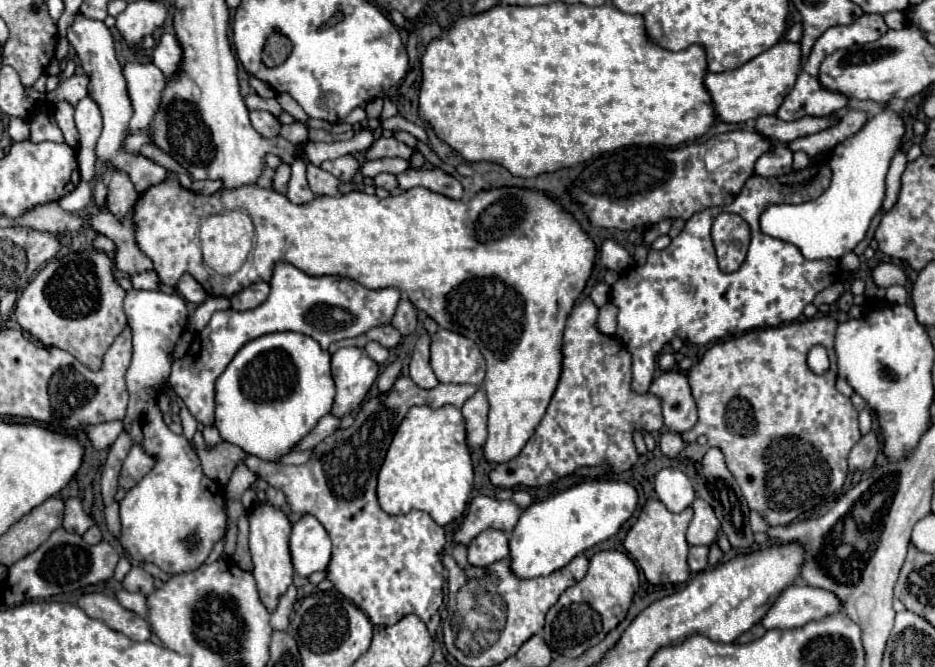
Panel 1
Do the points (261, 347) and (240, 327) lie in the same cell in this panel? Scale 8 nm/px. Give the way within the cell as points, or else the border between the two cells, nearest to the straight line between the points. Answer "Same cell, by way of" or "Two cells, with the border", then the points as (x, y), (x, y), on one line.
Two cells, with the border (216, 380), (226, 370), (228, 364), (240, 351), (240, 348), (248, 342), (260, 338), (260, 336), (290, 331), (310, 336), (316, 342)

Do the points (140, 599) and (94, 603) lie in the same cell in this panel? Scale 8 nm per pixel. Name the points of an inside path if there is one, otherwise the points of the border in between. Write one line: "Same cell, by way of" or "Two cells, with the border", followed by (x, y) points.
Two cells, with the border (114, 594), (118, 602), (126, 610), (131, 610), (138, 616), (147, 619)

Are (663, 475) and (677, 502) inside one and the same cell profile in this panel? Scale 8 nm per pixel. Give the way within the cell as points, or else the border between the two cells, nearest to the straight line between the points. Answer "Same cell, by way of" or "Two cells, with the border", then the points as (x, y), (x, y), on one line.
Same cell, by way of (681, 498)

